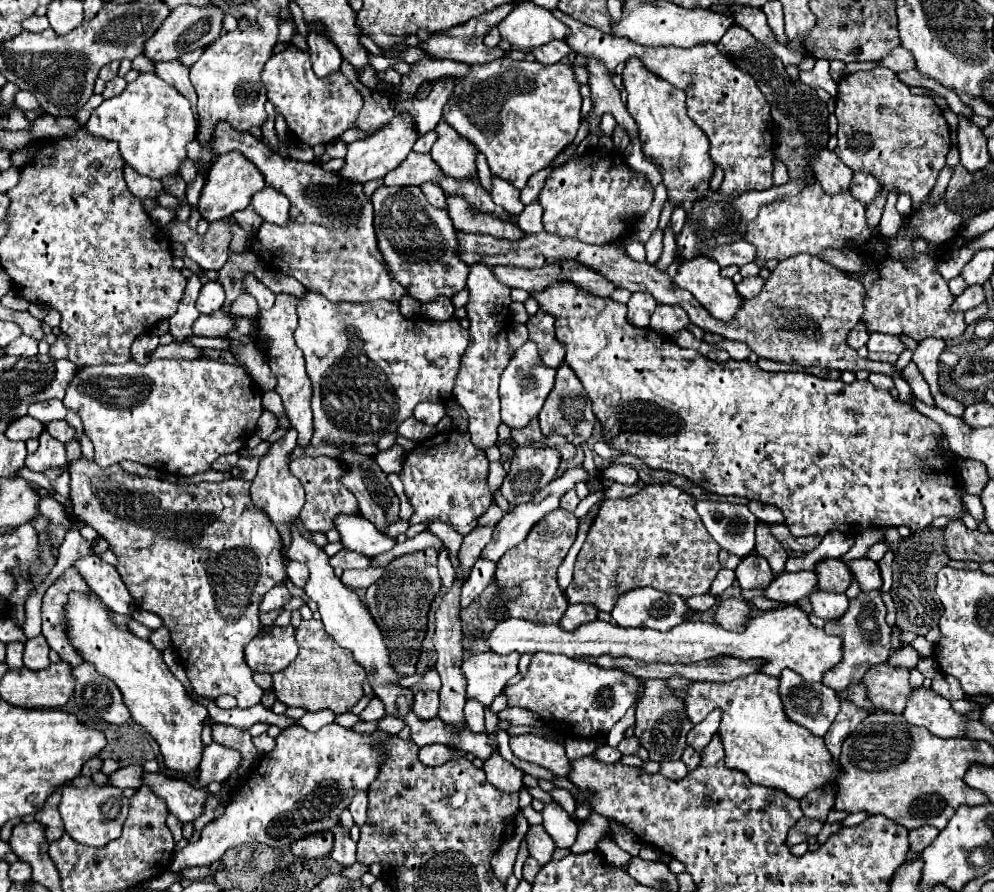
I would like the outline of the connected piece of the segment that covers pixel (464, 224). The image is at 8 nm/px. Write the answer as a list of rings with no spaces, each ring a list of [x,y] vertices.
[[[445,194],[445,202],[447,202],[449,216],[459,232],[487,234],[509,242],[525,238],[525,232],[513,220],[503,220],[495,214],[479,212],[459,194]]]

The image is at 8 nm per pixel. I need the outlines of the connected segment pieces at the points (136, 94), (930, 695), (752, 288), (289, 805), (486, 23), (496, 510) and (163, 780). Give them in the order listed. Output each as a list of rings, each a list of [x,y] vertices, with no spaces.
[[[141,74],[135,82],[127,84],[123,94],[105,100],[97,106],[85,124],[85,130],[95,138],[115,140],[123,160],[149,178],[161,180],[165,174],[177,172],[185,158],[185,146],[195,139],[196,122],[187,98],[173,86],[161,82],[157,74]]]
[[[915,688],[903,712],[913,726],[923,726],[939,738],[963,738],[967,734],[967,718],[951,708],[951,702],[933,690]]]
[[[751,276],[751,278],[743,278],[739,284],[737,284],[737,294],[741,298],[755,298],[759,292],[761,292],[761,286],[763,286],[763,280],[759,276]]]
[[[335,722],[323,726],[317,732],[307,732],[301,726],[285,728],[277,736],[275,750],[261,756],[257,770],[251,770],[249,778],[231,796],[225,814],[219,820],[209,822],[203,828],[201,838],[197,842],[193,842],[193,844],[189,842],[185,848],[177,850],[173,854],[169,870],[181,872],[181,870],[193,868],[193,866],[211,866],[215,860],[219,860],[223,856],[225,850],[239,846],[239,844],[261,842],[261,844],[269,844],[269,846],[289,846],[295,840],[299,840],[311,832],[331,830],[337,824],[341,812],[349,806],[349,798],[353,798],[353,794],[357,794],[357,790],[367,790],[369,784],[373,782],[373,778],[377,778],[377,766],[383,762],[383,752],[369,744],[373,738],[383,742],[387,736],[389,734],[383,734],[383,732],[373,732],[371,736],[357,734]]]
[[[503,4],[497,6],[497,10],[489,12],[489,14],[481,14],[481,18],[473,18],[473,22],[467,22],[465,26],[455,26],[449,30],[441,30],[441,32],[433,32],[429,34],[429,38],[425,42],[419,42],[419,48],[429,54],[431,58],[437,60],[455,60],[455,62],[465,62],[465,64],[485,64],[497,58],[505,58],[507,52],[505,50],[489,50],[483,44],[483,38],[487,34],[487,30],[495,24],[499,24],[509,12],[513,10],[513,4]]]
[[[493,503],[488,511],[478,520],[477,527],[495,526],[503,518],[505,513],[496,503]]]
[[[147,772],[143,776],[143,784],[151,786],[151,790],[157,796],[165,798],[165,802],[169,806],[169,812],[175,814],[183,823],[193,822],[203,814],[205,802],[211,794],[205,788],[195,790],[185,780],[173,780],[173,778],[167,778],[165,774],[159,774],[159,772],[157,774]]]

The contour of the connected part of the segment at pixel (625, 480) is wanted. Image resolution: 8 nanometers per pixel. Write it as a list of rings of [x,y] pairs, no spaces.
[[[609,466],[603,474],[603,478],[609,478],[619,484],[637,484],[637,472],[631,466]]]

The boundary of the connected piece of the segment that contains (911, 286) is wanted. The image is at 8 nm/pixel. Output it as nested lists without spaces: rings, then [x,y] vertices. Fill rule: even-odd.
[[[815,180],[797,196],[761,206],[757,218],[747,226],[745,240],[757,248],[757,260],[763,262],[781,262],[797,254],[823,258],[825,248],[853,250],[867,260],[865,272],[849,276],[857,278],[865,286],[865,312],[861,316],[861,322],[867,326],[869,334],[905,334],[915,338],[917,342],[929,336],[953,340],[963,336],[967,324],[963,312],[951,310],[955,296],[949,292],[947,280],[943,280],[937,272],[937,260],[939,254],[947,252],[953,238],[959,236],[961,226],[963,218],[947,208],[945,196],[941,196],[937,204],[931,204],[931,196],[927,196],[923,204],[913,212],[913,216],[907,216],[903,220],[899,232],[887,238],[879,232],[879,228],[871,228],[867,224],[865,204],[853,198],[849,190],[831,196],[823,192],[821,184]],[[917,238],[923,238],[935,250],[935,254],[919,254],[917,258],[913,258],[913,242]]]

